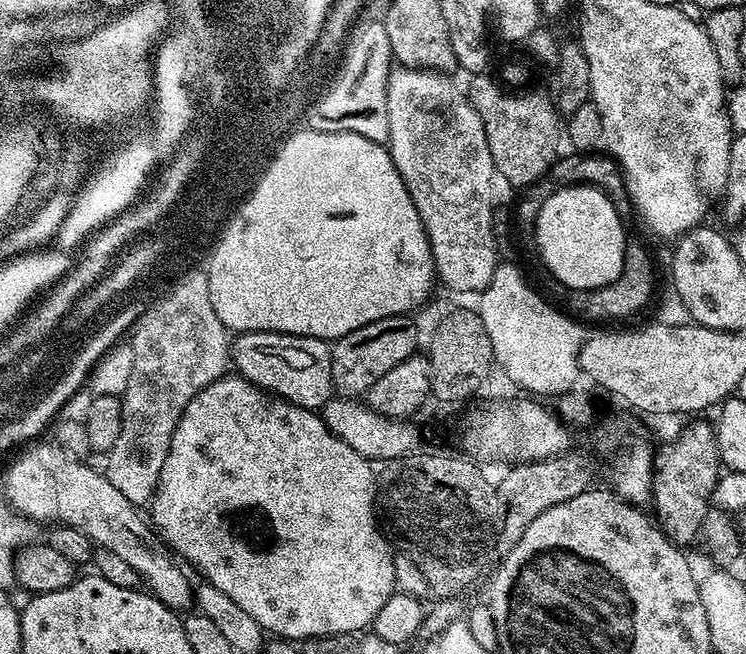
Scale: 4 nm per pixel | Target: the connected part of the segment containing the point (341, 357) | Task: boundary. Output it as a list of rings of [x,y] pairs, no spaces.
[[[411,315],[387,316],[378,322],[370,322],[345,336],[339,336],[331,345],[332,386],[339,395],[349,398],[363,397],[398,362],[417,355],[416,324]]]

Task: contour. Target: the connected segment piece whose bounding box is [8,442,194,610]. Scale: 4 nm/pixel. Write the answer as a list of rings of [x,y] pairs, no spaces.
[[[43,442],[36,445],[37,448],[22,453],[20,460],[12,464],[12,477],[8,480],[11,507],[29,521],[52,520],[48,522],[79,528],[93,545],[114,550],[114,554],[138,570],[147,591],[167,608],[181,610],[187,604],[191,605],[193,585],[188,585],[183,570],[179,568],[181,565],[166,551],[164,541],[146,519],[145,513],[143,516],[140,513],[143,511],[132,504],[130,498],[125,498],[116,487],[110,486],[103,471],[95,472],[90,465],[79,464],[71,451],[54,449]]]

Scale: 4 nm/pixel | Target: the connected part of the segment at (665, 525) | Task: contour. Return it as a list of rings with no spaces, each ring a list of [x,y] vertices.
[[[700,418],[693,420],[696,421],[677,434],[673,444],[655,453],[652,474],[651,503],[656,504],[655,519],[664,535],[680,546],[699,537],[713,492],[722,475],[715,427],[711,423],[703,424]]]

